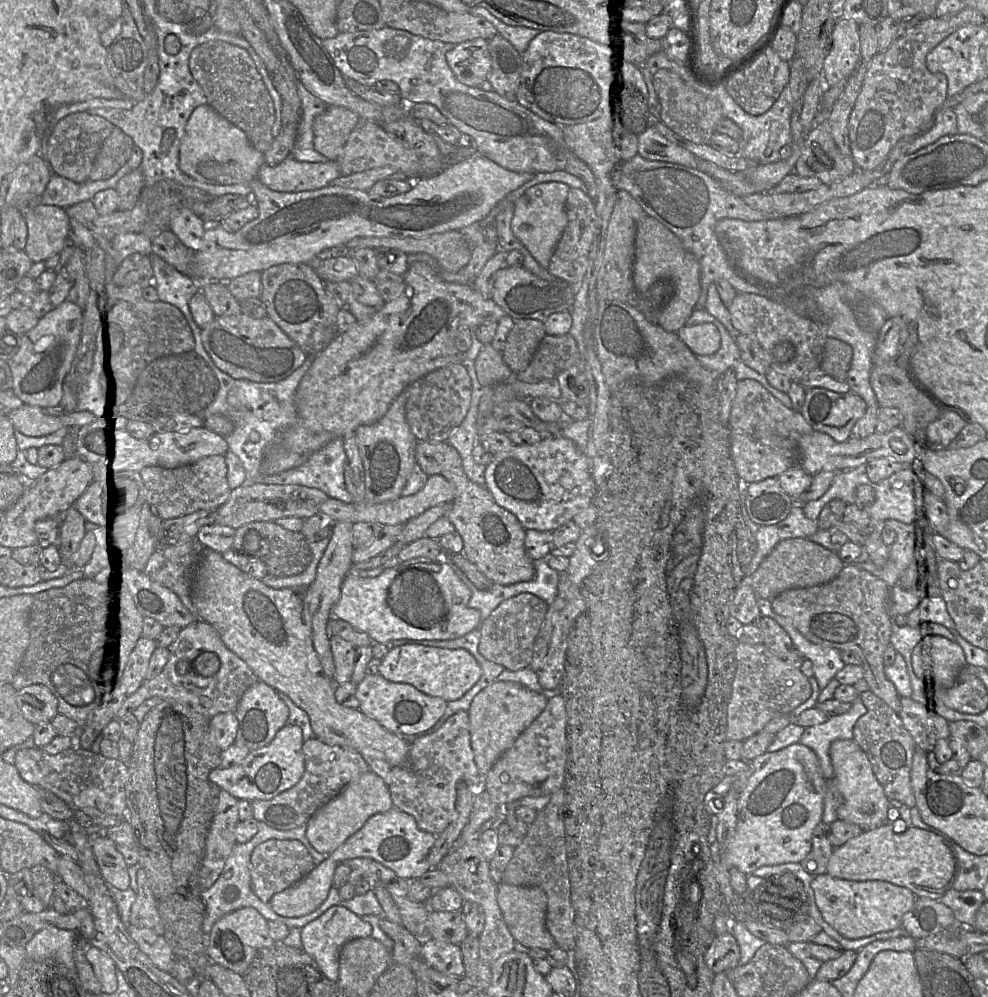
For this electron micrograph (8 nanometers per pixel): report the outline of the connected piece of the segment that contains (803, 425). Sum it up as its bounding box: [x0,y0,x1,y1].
[727,379,814,485]

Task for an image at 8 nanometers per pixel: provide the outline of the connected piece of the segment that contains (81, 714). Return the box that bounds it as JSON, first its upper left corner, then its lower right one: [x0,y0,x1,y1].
[11,578,143,728]

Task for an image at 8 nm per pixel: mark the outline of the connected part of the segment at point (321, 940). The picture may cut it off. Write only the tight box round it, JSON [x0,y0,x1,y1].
[301,905,372,980]

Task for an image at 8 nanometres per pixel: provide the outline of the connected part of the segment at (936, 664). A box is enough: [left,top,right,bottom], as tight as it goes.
[906,636,967,706]

